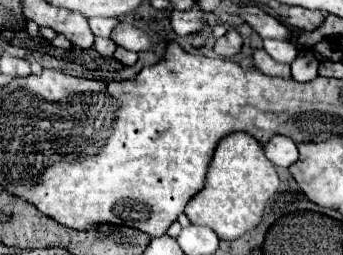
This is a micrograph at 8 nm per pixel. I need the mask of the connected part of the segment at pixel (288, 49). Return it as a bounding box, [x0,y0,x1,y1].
[264,39,298,63]

